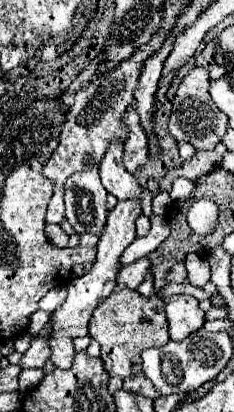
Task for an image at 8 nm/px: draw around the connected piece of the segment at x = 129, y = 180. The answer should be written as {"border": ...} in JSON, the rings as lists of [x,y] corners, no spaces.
{"border":[[[112,143],[108,147],[108,153],[104,155],[104,161],[100,163],[100,177],[102,185],[108,193],[112,193],[120,201],[138,199],[142,205],[142,211],[150,217],[152,215],[152,193],[142,187],[132,173],[124,169],[122,163],[122,147]]]}

